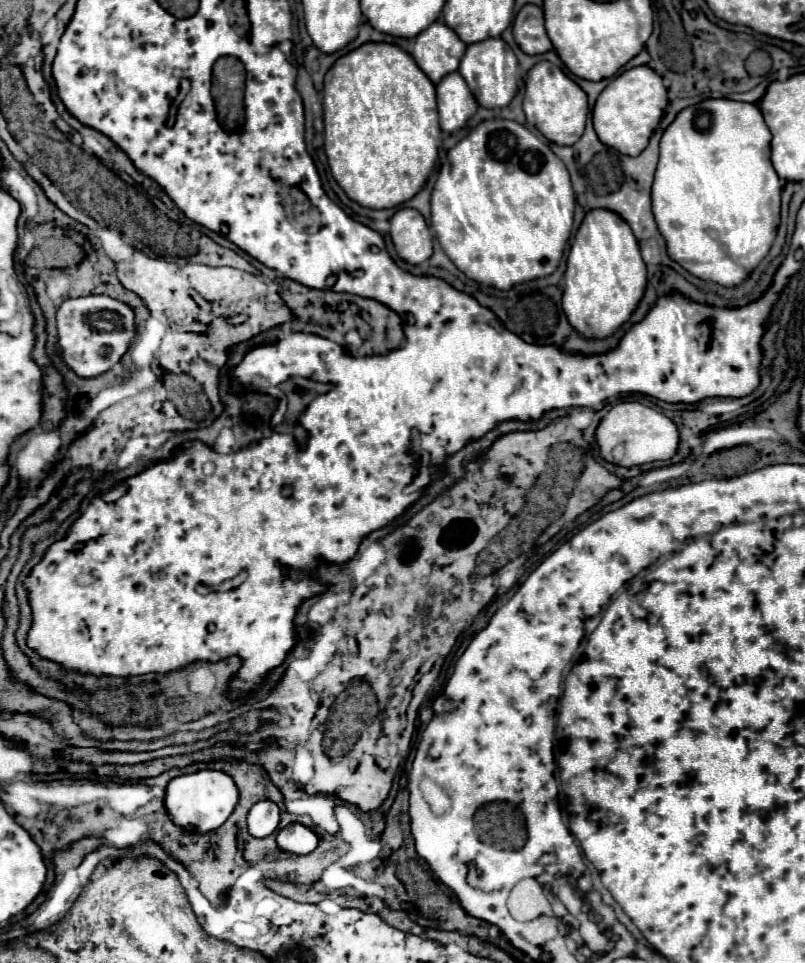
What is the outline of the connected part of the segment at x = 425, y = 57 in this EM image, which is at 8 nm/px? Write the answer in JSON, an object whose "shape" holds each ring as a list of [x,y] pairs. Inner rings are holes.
{"shape":[[[442,20],[432,22],[424,32],[414,38],[412,56],[424,74],[438,84],[442,76],[458,70],[460,56],[466,44]]]}

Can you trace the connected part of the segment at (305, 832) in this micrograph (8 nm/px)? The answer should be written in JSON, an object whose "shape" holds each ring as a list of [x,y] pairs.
{"shape":[[[292,822],[278,832],[276,842],[278,842],[280,850],[292,852],[292,854],[308,854],[318,846],[320,838],[310,826],[304,826],[300,822]]]}

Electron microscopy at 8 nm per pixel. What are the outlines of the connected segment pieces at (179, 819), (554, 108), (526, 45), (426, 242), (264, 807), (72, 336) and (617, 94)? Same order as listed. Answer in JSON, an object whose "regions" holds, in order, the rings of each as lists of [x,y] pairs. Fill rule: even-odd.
{"regions":[[[[198,770],[194,774],[184,774],[170,780],[170,784],[166,786],[164,804],[176,824],[184,828],[196,828],[200,832],[210,832],[228,820],[238,804],[238,796],[238,786],[234,784],[230,774],[222,770]]],[[[548,60],[538,62],[528,70],[522,108],[526,114],[526,122],[538,128],[554,144],[572,146],[584,132],[584,124],[588,116],[586,92],[574,80],[570,80],[556,64]]],[[[526,4],[514,18],[514,40],[526,54],[544,54],[554,50],[554,44],[546,36],[542,8],[534,4]]],[[[400,208],[392,216],[390,236],[398,256],[410,264],[420,264],[432,256],[432,234],[414,208]]],[[[272,800],[256,802],[248,814],[248,832],[256,838],[266,838],[276,832],[280,822],[280,808]]],[[[84,296],[84,298],[68,298],[62,302],[58,310],[58,346],[62,348],[64,362],[82,378],[94,378],[104,372],[108,372],[114,364],[122,360],[122,356],[128,352],[132,338],[136,334],[136,320],[134,310],[110,296]]],[[[650,66],[630,68],[614,78],[598,96],[592,110],[594,130],[606,146],[618,150],[620,154],[638,156],[648,146],[650,136],[662,118],[666,102],[668,96],[662,78]]]]}

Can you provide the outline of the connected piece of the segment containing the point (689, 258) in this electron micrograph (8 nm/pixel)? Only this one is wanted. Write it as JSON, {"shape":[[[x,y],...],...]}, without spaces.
{"shape":[[[708,98],[708,100],[702,100],[700,104],[684,108],[674,118],[674,122],[664,130],[659,144],[656,178],[652,184],[652,210],[656,216],[658,230],[666,240],[670,258],[676,260],[690,274],[704,278],[704,280],[718,282],[722,286],[734,286],[734,284],[740,284],[756,268],[756,264],[768,254],[768,250],[774,242],[774,236],[776,236],[776,228],[780,224],[780,192],[782,192],[782,182],[770,162],[770,140],[772,140],[772,134],[768,132],[768,126],[764,124],[764,118],[762,118],[762,112],[756,104],[736,102],[736,100],[726,100],[726,98]]]}

